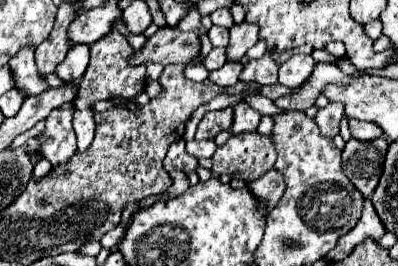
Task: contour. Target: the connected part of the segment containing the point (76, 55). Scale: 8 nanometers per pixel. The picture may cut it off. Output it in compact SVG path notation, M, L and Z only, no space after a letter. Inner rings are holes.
M72 45L66 59L58 65L56 75L62 81L74 81L80 79L82 73L86 73L86 65L90 63L90 47L86 45Z

